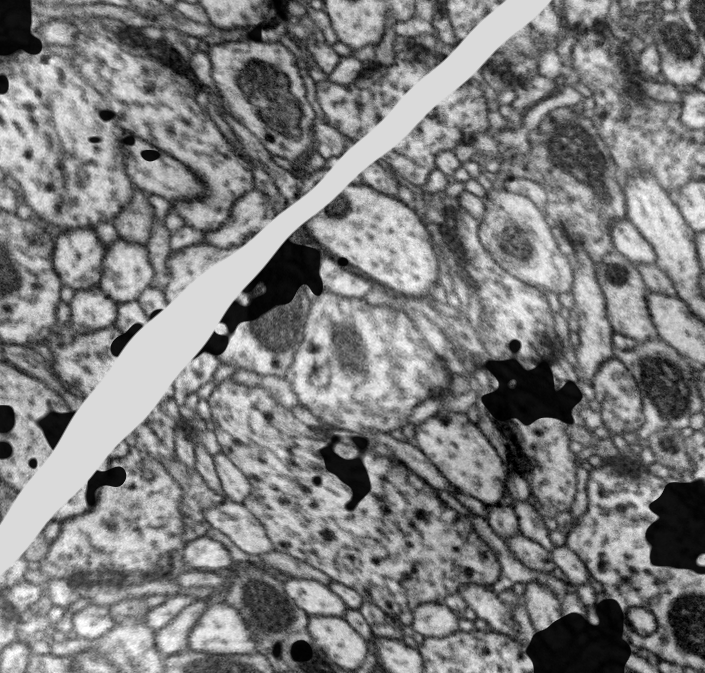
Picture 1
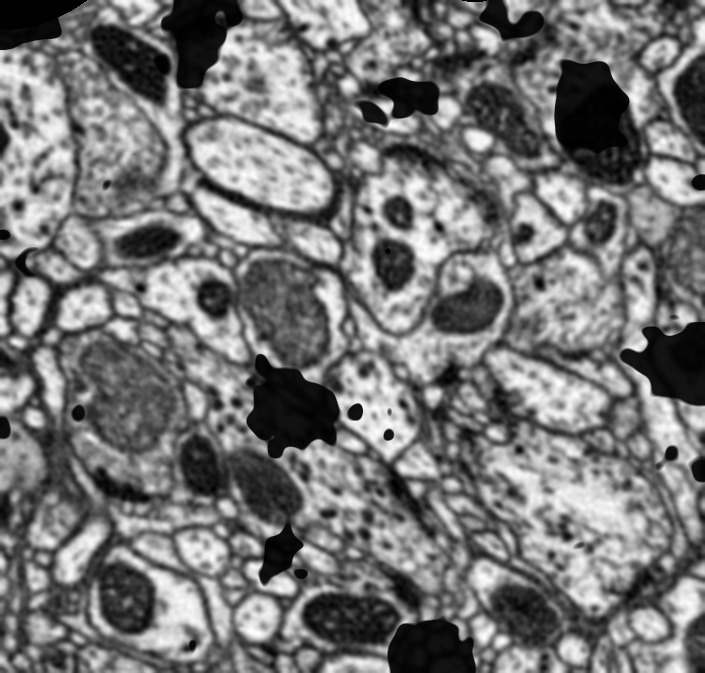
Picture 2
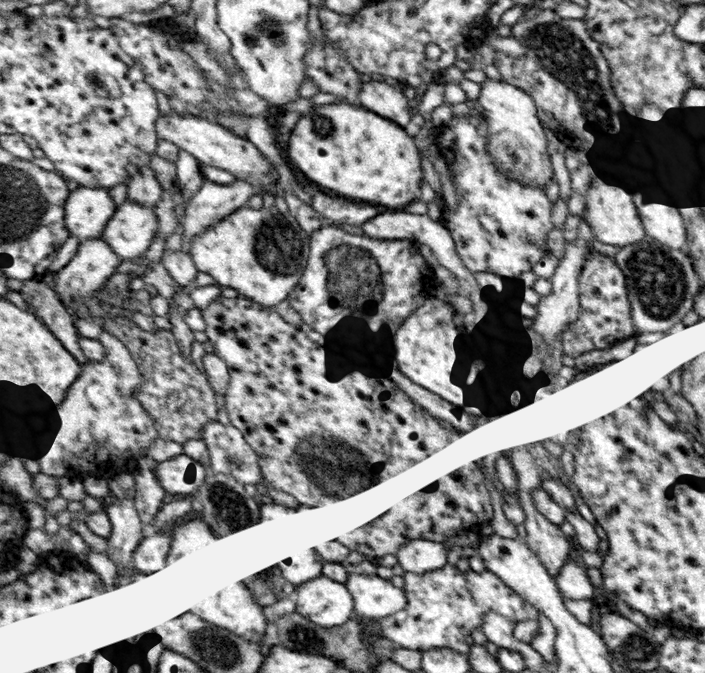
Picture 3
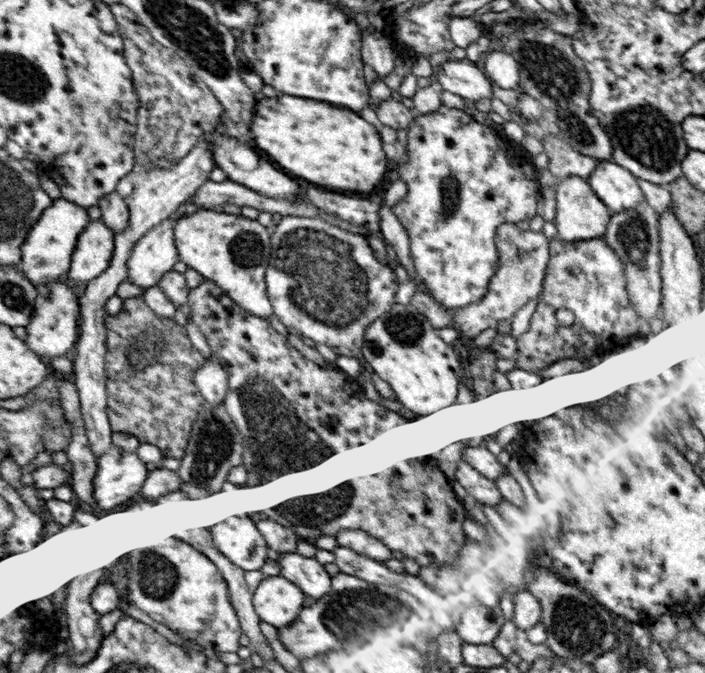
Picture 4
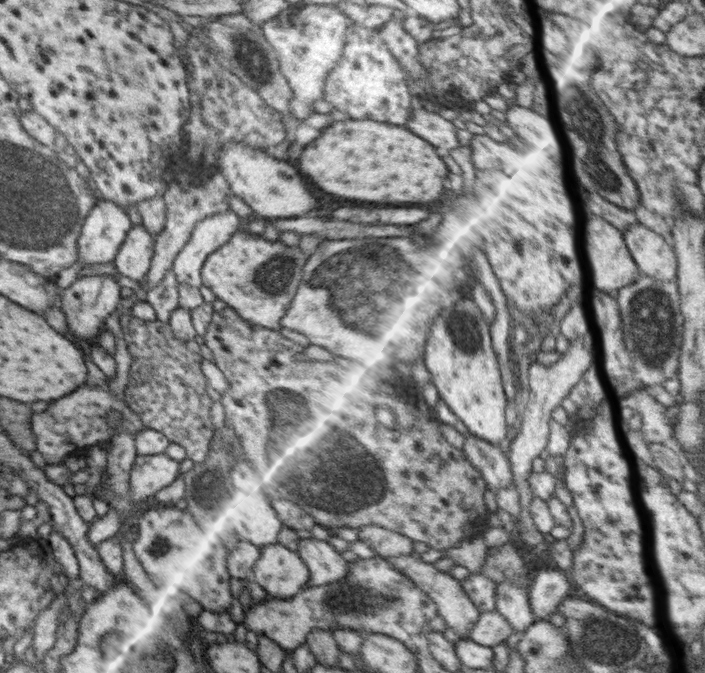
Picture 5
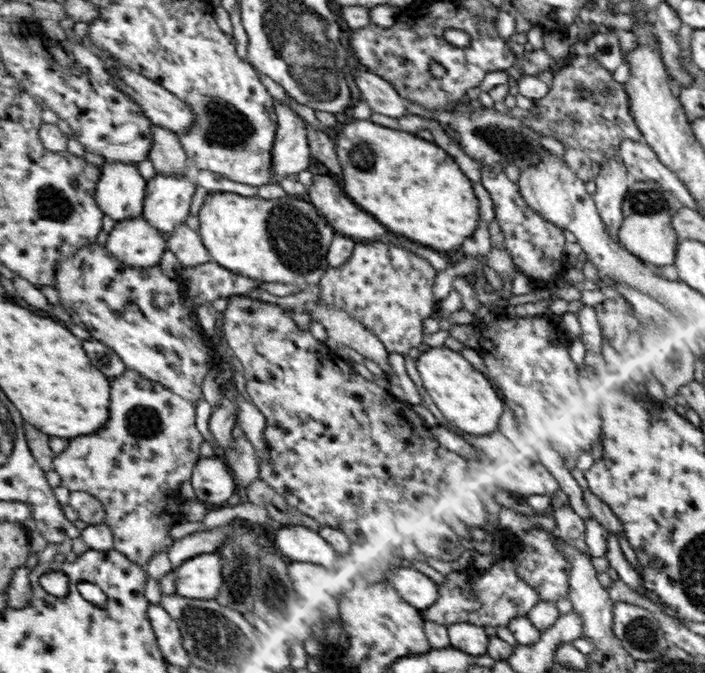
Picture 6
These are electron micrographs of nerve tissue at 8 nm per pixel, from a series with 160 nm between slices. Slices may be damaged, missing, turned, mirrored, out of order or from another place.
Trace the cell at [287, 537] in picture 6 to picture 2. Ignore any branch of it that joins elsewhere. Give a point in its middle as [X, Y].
[202, 549]

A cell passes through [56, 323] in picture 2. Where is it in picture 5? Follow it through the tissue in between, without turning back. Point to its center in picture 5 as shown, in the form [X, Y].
[209, 236]

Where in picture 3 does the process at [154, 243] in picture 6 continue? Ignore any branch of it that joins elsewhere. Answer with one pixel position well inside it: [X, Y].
[97, 260]

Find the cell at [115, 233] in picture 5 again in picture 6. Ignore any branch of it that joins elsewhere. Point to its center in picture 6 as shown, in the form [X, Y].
[122, 193]

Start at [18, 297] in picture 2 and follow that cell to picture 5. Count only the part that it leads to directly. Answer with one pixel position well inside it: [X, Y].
[135, 260]

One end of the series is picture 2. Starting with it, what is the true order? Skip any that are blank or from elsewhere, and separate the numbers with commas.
2, 4, 5, 3, 1, 6

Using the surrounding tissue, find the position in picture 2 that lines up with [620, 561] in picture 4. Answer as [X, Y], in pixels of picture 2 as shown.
[574, 557]

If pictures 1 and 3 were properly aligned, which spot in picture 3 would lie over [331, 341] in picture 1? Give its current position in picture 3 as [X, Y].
[337, 264]

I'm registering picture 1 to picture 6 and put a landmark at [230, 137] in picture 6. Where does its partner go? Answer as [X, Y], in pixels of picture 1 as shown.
[204, 186]

